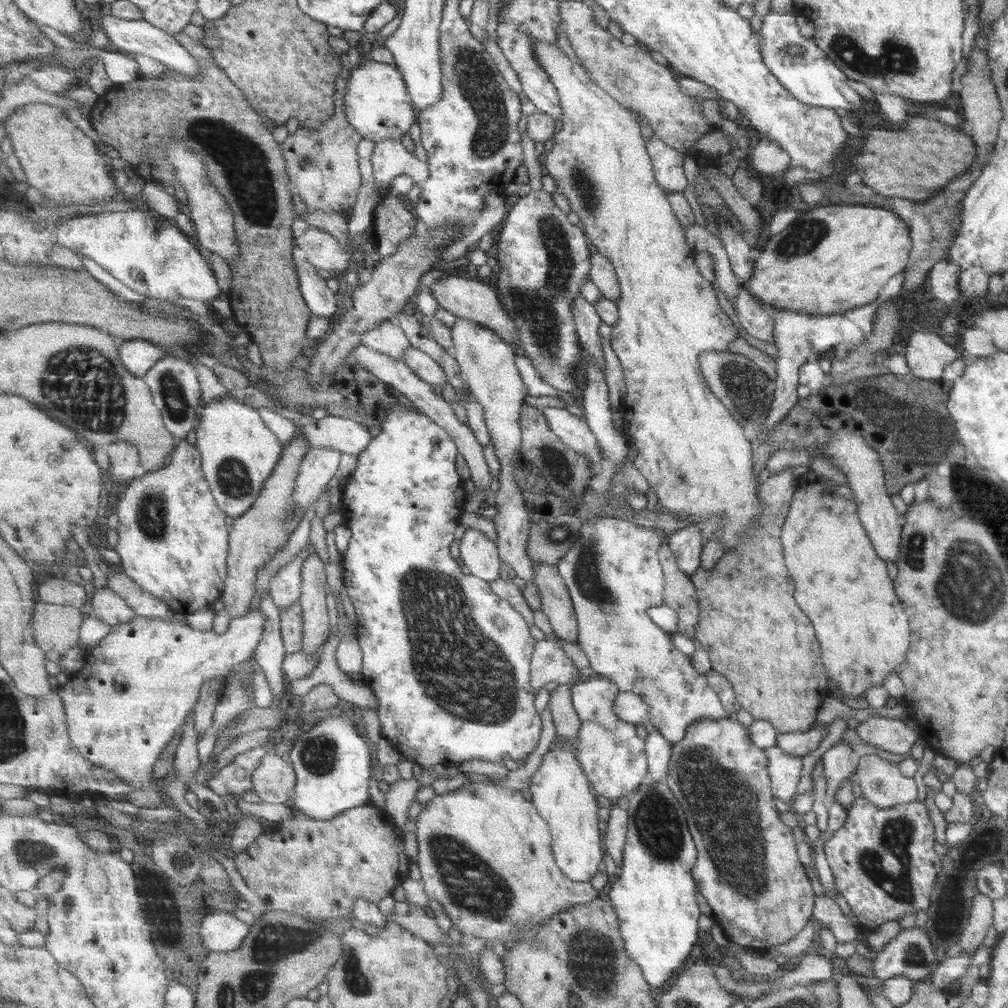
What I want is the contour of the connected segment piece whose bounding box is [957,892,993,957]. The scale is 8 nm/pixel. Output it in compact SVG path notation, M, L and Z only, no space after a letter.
M976 892L972 899L968 924L962 930L959 942L957 942L962 946L962 955L966 953L972 957L972 954L983 945L982 940L990 926L993 926L993 900Z

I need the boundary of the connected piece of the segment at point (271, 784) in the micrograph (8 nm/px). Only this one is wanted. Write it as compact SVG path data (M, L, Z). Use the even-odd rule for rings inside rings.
M266 755L253 777L254 791L266 802L287 804L297 793L296 767L280 755Z

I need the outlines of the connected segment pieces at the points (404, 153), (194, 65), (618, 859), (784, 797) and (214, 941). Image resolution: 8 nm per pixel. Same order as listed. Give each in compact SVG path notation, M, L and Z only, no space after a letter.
M388 139L376 144L374 154L378 204L386 199L399 176L411 175L418 184L431 177L429 161L420 160L402 144L401 139Z
M99 10L102 19L102 27L107 32L110 42L114 48L129 55L146 55L160 61L166 68L170 68L184 76L190 78L200 78L202 76L202 62L196 59L190 50L185 48L174 38L173 34L154 26L151 22L144 20L126 20L113 13L106 14L104 10Z
M616 804L611 810L609 828L605 833L607 852L614 858L618 868L622 868L625 863L625 848L630 831L630 811L628 806Z
M778 745L765 749L771 780L771 793L782 802L791 804L802 776L802 758L789 755Z
M217 910L202 921L203 945L210 952L237 951L252 932L252 926L236 918L232 910Z

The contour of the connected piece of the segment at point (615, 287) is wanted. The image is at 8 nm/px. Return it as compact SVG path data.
M595 250L592 257L591 279L600 287L604 296L618 302L623 289L614 263L600 251Z

